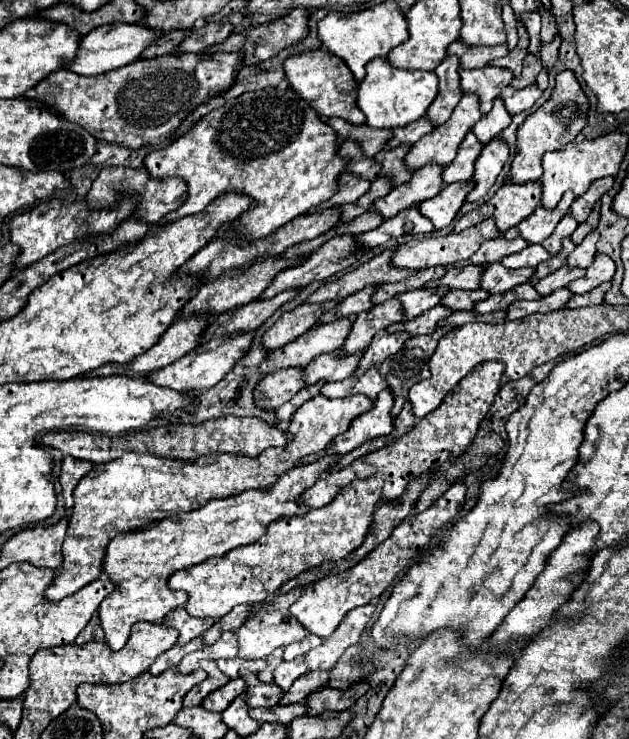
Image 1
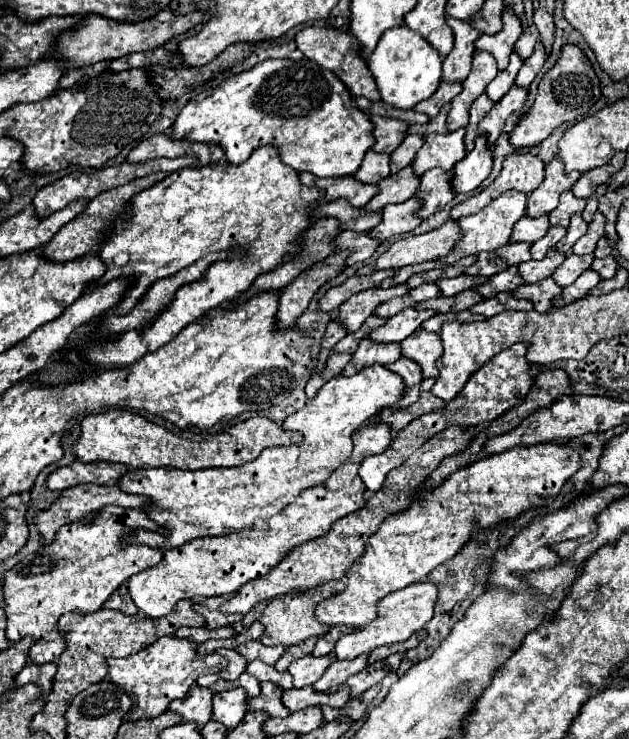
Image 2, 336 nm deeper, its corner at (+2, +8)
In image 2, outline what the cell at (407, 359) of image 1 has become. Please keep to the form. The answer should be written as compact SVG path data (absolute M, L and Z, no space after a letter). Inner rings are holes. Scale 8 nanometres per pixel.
M417 329L413 335L409 335L405 341L401 341L403 355L417 361L421 365L423 377L437 377L437 359L443 353L441 337L439 333L429 333L425 329Z

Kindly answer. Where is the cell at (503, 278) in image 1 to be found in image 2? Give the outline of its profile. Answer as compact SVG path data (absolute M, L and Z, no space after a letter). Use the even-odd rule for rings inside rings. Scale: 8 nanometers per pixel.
M549 249L545 259L541 261L525 261L519 265L519 273L525 279L525 283L539 283L555 273L555 269L565 261L563 253L557 253L555 249Z

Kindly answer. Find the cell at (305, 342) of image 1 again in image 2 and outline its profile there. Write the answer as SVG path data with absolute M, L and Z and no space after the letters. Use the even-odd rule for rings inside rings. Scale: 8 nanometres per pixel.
M401 283L401 285L393 285L389 289L381 289L381 287L375 287L375 289L369 289L369 291L361 291L357 295L353 295L349 301L345 301L341 307L339 307L339 315L337 319L347 327L347 331L357 331L367 317L373 315L373 311L393 299L393 297L401 297L409 291L409 285L407 283Z

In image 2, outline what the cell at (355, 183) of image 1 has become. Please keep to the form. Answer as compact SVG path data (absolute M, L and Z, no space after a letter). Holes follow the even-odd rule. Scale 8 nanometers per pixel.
M367 151L363 157L361 167L355 173L355 179L361 183L379 183L381 179L391 175L391 159L387 153L375 153L375 151Z

